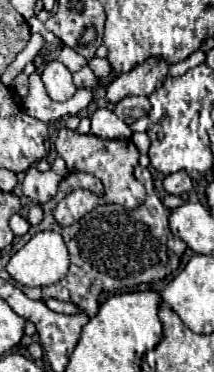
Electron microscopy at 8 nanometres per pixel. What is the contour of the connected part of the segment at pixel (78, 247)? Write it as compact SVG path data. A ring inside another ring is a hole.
M136 166L134 174L138 180L146 180L148 188L146 200L134 210L126 210L124 206L114 204L98 206L90 214L80 218L76 224L60 228L60 234L70 252L70 270L60 282L46 288L18 286L28 298L32 300L70 298L70 302L74 302L88 318L92 318L98 310L100 292L114 292L124 290L126 286L158 282L178 268L178 258L170 254L172 234L168 226L168 214L154 190L152 176L148 168L142 166Z

